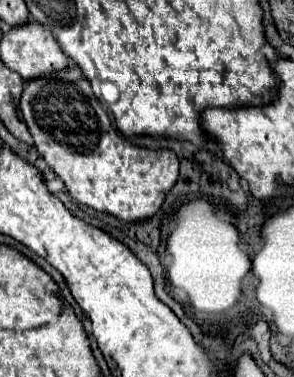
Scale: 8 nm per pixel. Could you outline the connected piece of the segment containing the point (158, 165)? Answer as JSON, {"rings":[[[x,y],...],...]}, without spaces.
{"rings":[[[70,67],[64,75],[48,75],[48,79],[26,83],[20,111],[38,153],[64,181],[66,191],[98,213],[108,213],[122,223],[148,221],[158,213],[166,193],[178,179],[176,153],[138,147],[114,131],[108,113],[78,67]]]}

